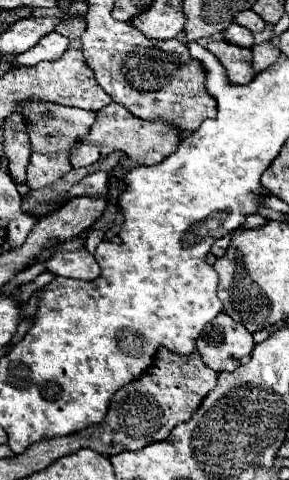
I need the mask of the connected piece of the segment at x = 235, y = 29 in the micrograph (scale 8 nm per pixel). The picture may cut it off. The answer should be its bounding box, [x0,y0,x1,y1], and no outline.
[224,24,254,48]

